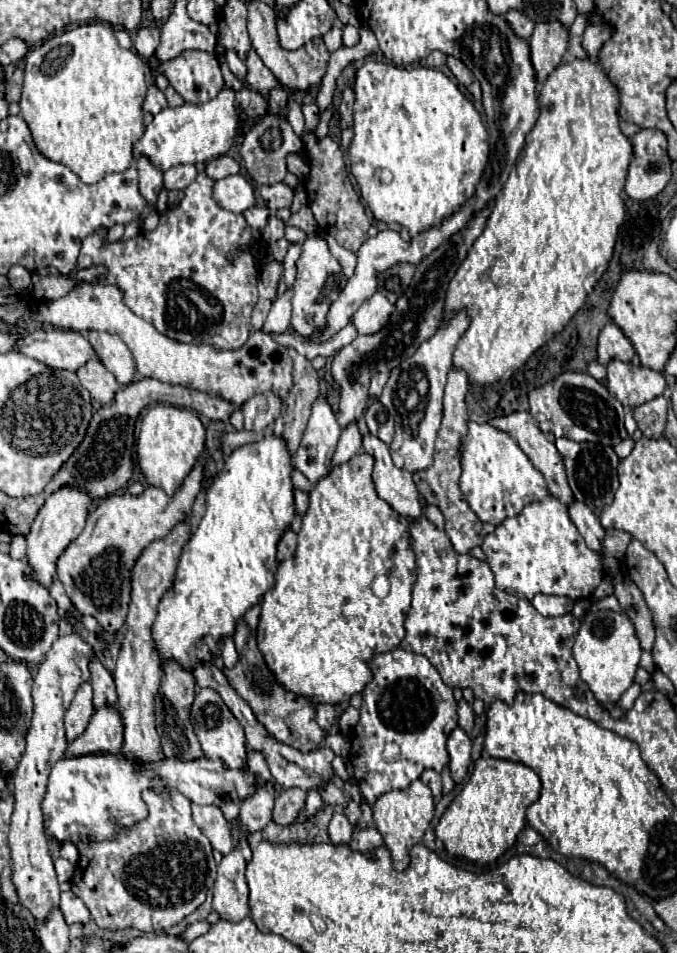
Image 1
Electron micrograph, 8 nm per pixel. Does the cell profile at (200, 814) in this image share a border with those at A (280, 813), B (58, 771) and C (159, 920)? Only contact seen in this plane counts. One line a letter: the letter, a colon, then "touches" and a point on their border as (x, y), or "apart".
A: apart
B: touches (209, 804)
C: touches (200, 829)

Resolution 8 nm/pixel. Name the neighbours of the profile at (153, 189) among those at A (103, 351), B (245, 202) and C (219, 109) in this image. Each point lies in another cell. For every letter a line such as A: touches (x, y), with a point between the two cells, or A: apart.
A: apart
B: apart
C: touches (150, 161)

